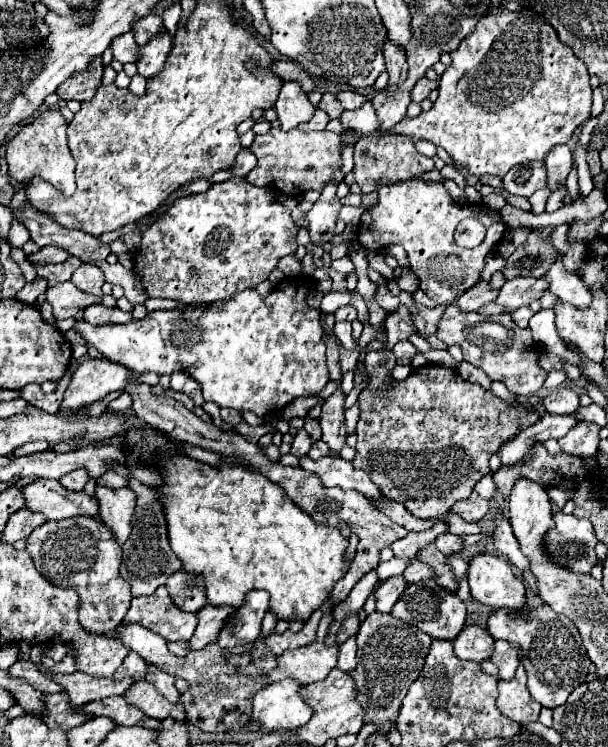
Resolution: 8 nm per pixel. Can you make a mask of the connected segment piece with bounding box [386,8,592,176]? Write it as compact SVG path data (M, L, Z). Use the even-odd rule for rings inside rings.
M492 8L478 20L474 32L470 32L450 56L452 64L440 76L440 96L434 106L416 118L404 116L386 132L406 134L414 140L430 140L432 144L442 146L454 162L460 162L474 176L504 176L516 164L544 160L552 146L566 144L574 128L590 116L592 88L588 70L576 60L572 48L560 42L556 30L528 8L520 8L520 12Z

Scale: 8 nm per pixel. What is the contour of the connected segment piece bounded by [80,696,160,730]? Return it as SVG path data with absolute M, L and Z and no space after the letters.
M122 696L88 702L80 710L86 716L108 716L112 722L122 724L122 726L142 726L142 728L150 728L150 730L156 730L160 726L160 722L156 722L150 716L146 716L136 706L128 704Z

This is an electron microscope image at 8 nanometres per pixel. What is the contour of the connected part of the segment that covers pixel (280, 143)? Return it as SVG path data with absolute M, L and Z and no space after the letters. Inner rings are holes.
M272 128L268 134L256 136L250 150L256 154L258 164L246 176L246 180L256 186L266 186L266 188L280 190L288 196L298 196L308 190L322 192L328 180L336 180L336 184L344 180L340 136L328 130L322 130L322 132L288 130L284 132L282 128Z

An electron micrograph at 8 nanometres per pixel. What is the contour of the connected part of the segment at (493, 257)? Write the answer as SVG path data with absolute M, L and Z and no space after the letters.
M492 250L492 252L488 252L488 256L486 256L486 266L484 266L484 272L480 274L480 282L488 282L490 278L492 278L492 274L496 272L496 270L500 270L504 266L504 258L496 252L496 250Z

